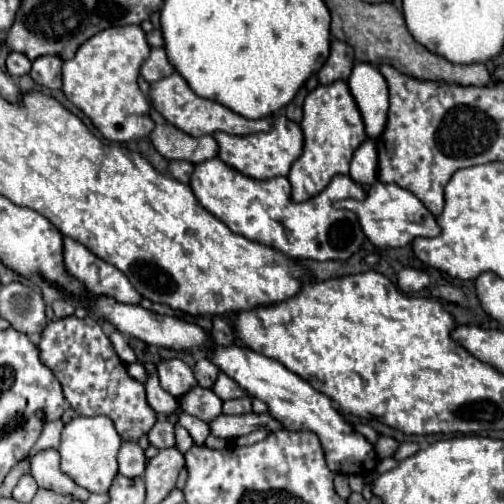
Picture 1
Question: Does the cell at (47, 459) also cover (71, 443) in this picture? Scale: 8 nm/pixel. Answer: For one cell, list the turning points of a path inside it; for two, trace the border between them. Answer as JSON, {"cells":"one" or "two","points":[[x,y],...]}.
{"cells":"two","points":[[58,449],[60,453],[60,470],[76,482],[78,486],[86,488],[91,493]]}

